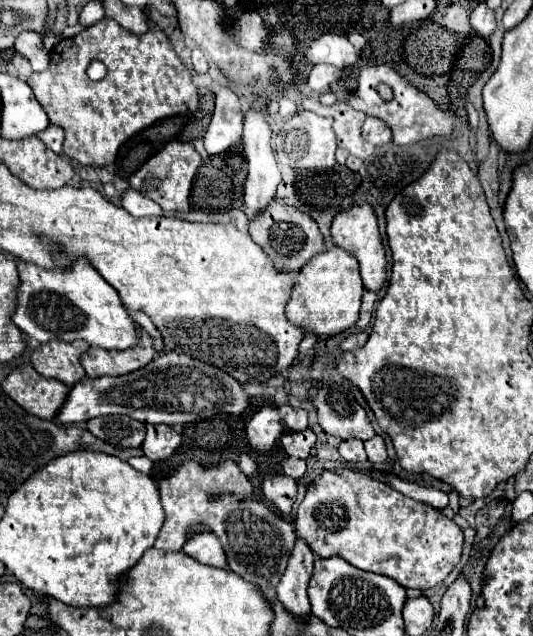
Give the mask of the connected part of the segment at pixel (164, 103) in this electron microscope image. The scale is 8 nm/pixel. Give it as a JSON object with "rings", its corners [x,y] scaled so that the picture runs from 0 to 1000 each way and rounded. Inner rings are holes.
{"rings":[[[189,30],[186,36],[156,46],[148,55],[111,64],[96,77],[92,105],[81,115],[62,115],[51,131],[62,140],[69,159],[84,171],[92,190],[122,203],[122,225],[118,241],[167,263],[201,263],[216,256],[223,234],[257,209],[272,206],[276,200],[306,190],[313,184],[347,181],[373,168],[370,137],[362,134],[355,108],[332,90],[321,61],[287,36],[280,33],[280,52],[272,55],[276,64],[265,64],[265,55],[250,55],[246,49],[231,46],[216,30]],[[171,96],[189,96],[201,105],[201,118],[189,127],[167,127],[163,105]]]}

